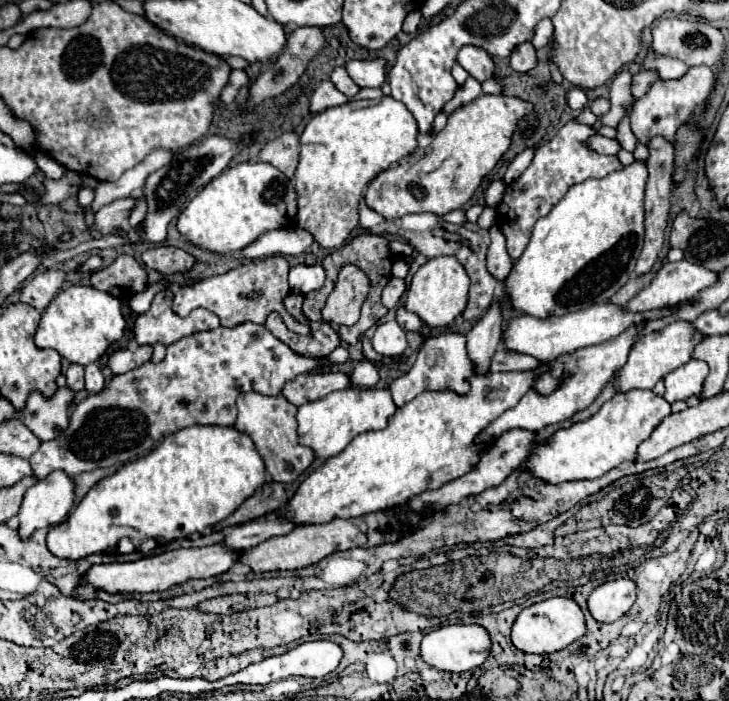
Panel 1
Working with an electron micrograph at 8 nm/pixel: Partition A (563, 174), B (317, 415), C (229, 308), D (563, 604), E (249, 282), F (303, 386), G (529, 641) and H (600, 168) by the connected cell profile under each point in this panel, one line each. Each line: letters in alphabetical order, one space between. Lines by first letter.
A H
B
C E
D G
F

